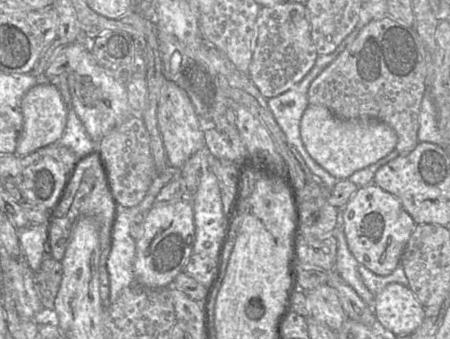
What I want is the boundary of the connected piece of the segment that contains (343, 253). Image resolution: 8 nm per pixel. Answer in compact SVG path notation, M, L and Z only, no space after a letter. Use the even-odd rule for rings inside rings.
M337 207L337 210L336 225L332 230L332 236L337 241L334 271L337 272L345 283L354 289L367 306L373 308L374 295L367 289L359 276L357 270L359 263L350 252L343 232L342 215L344 207Z

